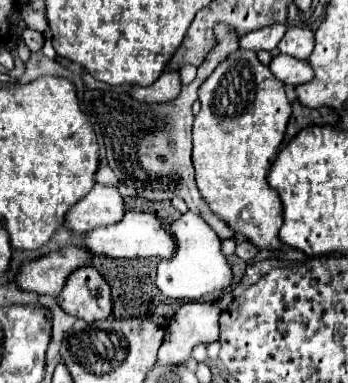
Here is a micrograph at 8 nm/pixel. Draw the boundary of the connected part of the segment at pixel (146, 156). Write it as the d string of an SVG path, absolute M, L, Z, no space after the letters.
M217 24L215 36L217 36L217 46L209 52L205 62L199 66L197 78L191 84L183 86L177 100L167 104L139 104L125 92L125 88L119 86L109 90L87 90L83 110L87 112L87 116L93 118L93 122L101 126L105 150L107 150L107 162L121 184L133 188L137 196L151 202L161 202L161 200L171 200L173 196L181 196L187 202L189 210L201 214L203 220L211 224L211 228L217 232L217 236L225 240L225 238L235 238L235 232L231 232L231 228L223 224L223 220L219 220L207 208L205 200L201 198L195 186L195 174L191 164L191 128L193 128L191 106L197 100L197 90L211 76L217 64L229 58L229 54L233 54L239 48L237 46L239 38L229 26Z

